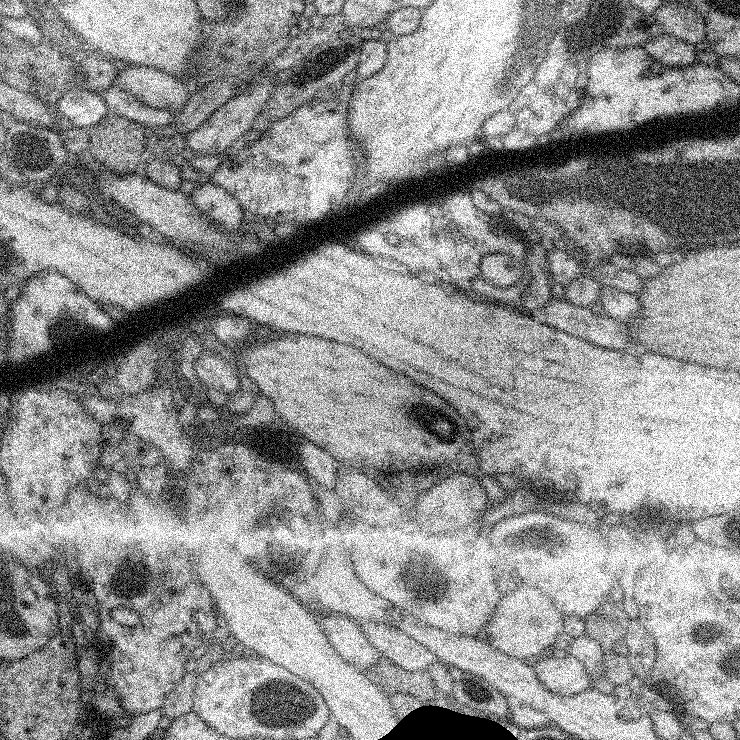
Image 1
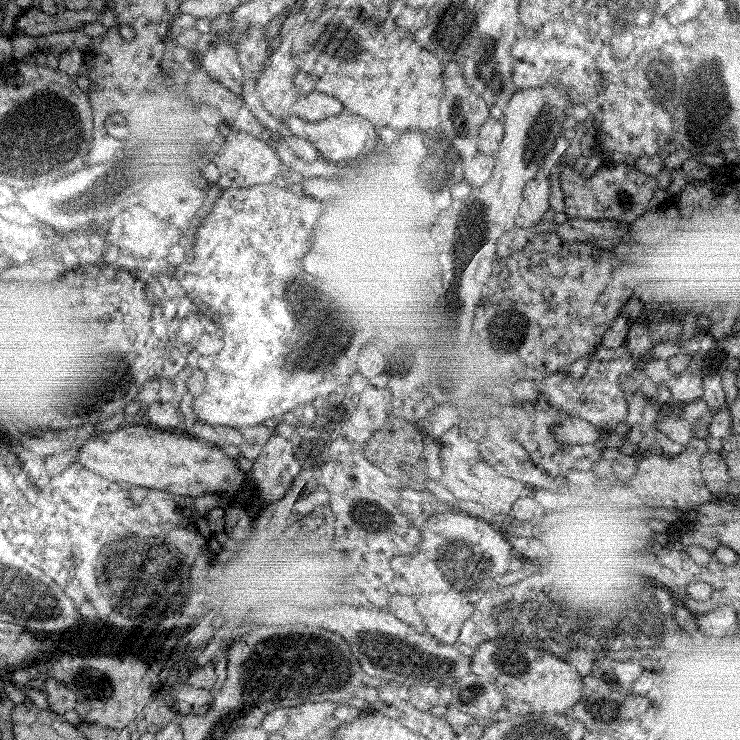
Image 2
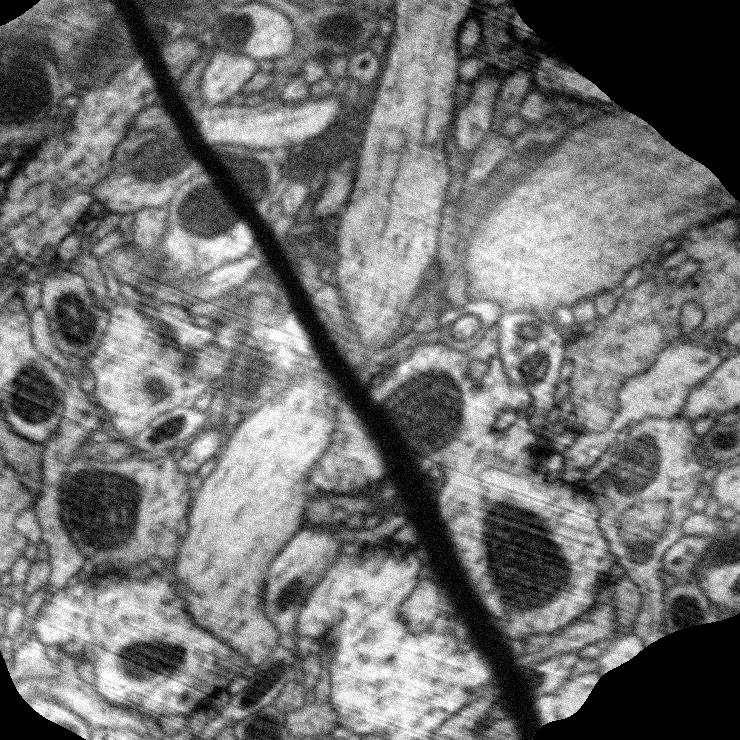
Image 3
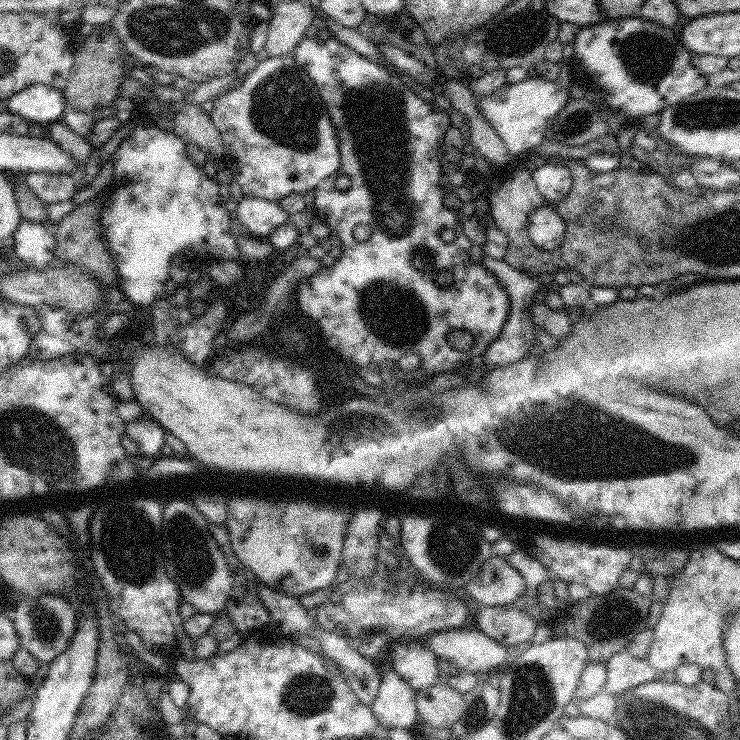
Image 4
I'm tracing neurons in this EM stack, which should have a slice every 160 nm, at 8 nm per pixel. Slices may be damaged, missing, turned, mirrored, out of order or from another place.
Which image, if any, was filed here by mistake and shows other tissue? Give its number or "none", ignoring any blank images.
2

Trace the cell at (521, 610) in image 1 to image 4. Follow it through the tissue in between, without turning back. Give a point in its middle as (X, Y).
(509, 627)

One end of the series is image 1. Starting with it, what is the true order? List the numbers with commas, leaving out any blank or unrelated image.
1, 4, 3

